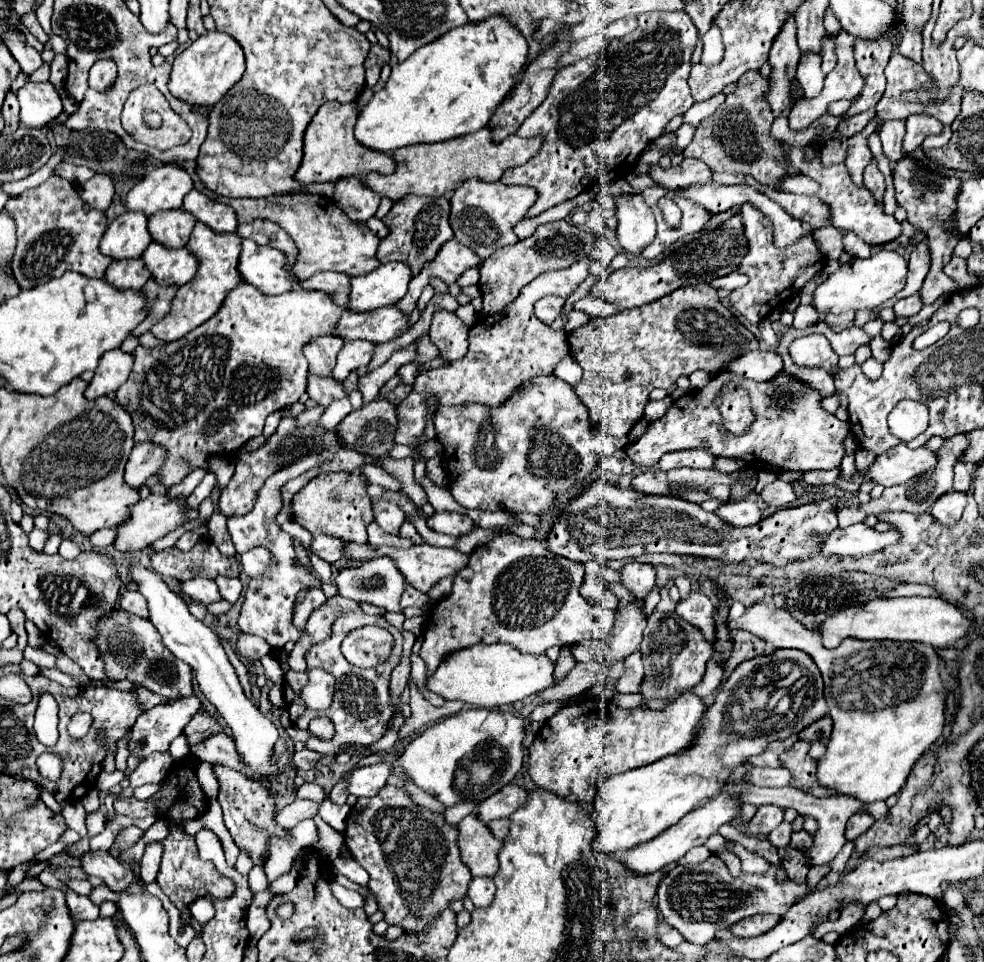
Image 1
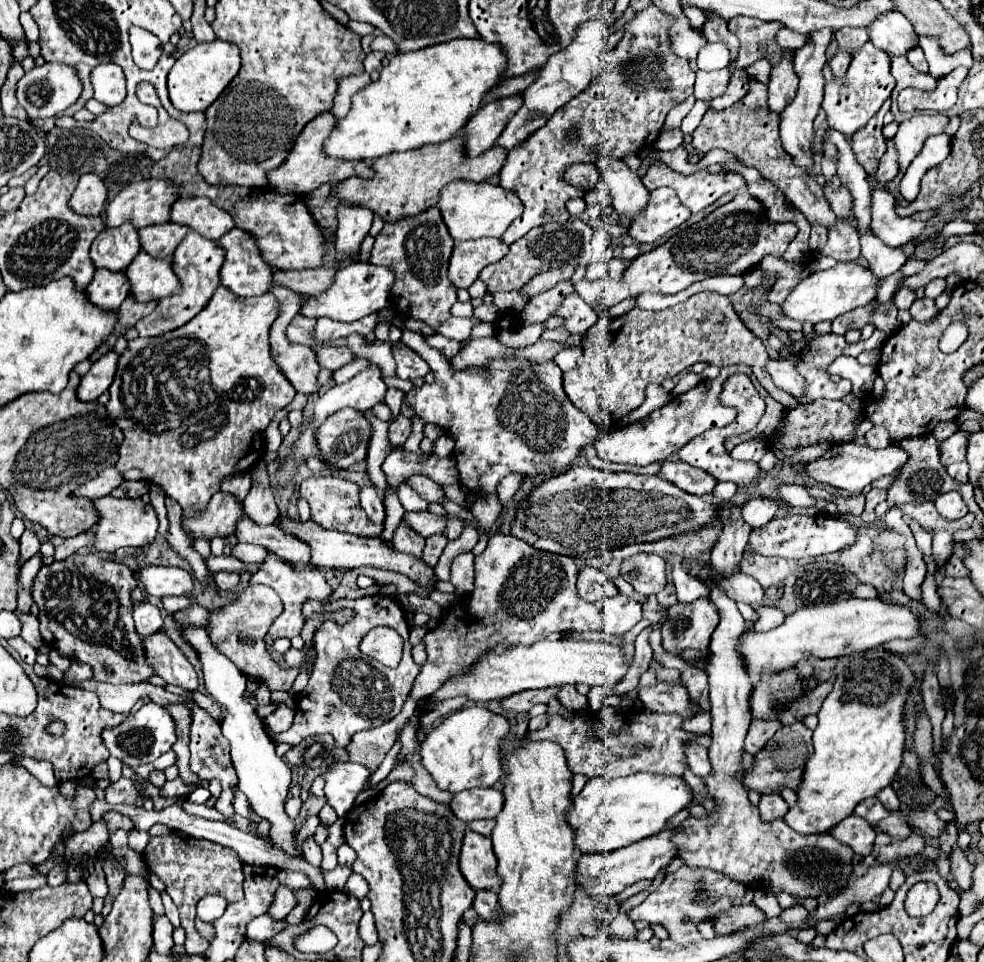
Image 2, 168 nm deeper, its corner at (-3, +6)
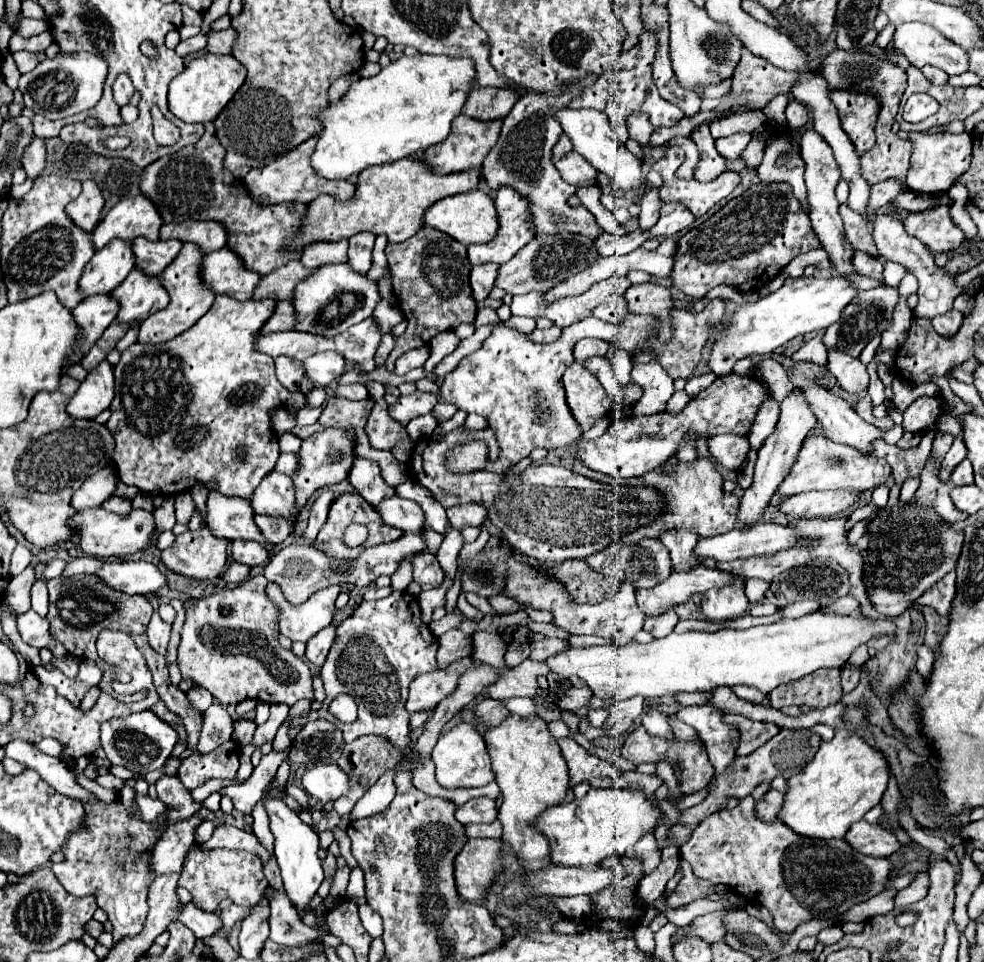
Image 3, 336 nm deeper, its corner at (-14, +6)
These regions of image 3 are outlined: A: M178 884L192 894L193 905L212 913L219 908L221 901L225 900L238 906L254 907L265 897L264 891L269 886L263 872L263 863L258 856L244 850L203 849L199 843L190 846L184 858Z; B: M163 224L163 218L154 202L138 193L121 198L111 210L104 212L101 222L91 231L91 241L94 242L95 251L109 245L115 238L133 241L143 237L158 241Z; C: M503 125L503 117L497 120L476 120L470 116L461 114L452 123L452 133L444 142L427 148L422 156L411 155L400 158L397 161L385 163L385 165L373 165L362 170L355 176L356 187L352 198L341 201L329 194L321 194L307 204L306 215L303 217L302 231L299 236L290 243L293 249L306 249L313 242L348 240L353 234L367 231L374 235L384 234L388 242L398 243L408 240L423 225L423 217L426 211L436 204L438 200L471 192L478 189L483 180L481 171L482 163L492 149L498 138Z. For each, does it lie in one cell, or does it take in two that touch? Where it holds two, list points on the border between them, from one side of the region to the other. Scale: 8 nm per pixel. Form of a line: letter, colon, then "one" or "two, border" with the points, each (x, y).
A: one
B: one
C: two, border (422, 156), (433, 169), (440, 173), (450, 173), (474, 167), (480, 168)

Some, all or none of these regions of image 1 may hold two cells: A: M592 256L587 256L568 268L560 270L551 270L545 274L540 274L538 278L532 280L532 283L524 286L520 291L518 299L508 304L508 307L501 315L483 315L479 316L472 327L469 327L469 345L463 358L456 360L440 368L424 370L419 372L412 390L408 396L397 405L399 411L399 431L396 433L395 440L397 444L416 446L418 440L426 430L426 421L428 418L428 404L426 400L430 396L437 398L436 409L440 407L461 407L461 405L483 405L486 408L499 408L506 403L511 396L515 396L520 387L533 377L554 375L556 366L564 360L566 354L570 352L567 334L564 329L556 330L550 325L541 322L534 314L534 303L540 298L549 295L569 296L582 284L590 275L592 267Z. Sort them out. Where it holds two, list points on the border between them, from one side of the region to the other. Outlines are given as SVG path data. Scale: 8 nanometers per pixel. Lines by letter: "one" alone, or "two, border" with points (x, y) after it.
A: one

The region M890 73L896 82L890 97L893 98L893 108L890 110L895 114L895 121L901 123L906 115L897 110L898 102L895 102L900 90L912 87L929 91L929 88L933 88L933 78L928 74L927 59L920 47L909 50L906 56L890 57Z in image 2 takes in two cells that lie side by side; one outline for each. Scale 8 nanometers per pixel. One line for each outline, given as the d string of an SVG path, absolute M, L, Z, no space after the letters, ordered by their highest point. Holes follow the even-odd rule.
M920 47L909 50L909 53L906 54L906 58L911 63L911 66L917 70L919 73L928 73L928 63L925 58L925 53Z
M894 56L890 57L890 73L895 79L895 86L893 88L893 94L890 98L893 98L893 110L892 114L895 114L895 121L901 123L905 119L905 114L897 110L898 102L895 102L895 98L898 97L900 90L912 87L915 89L929 91L929 88L933 88L933 78L928 73L919 73L906 56Z

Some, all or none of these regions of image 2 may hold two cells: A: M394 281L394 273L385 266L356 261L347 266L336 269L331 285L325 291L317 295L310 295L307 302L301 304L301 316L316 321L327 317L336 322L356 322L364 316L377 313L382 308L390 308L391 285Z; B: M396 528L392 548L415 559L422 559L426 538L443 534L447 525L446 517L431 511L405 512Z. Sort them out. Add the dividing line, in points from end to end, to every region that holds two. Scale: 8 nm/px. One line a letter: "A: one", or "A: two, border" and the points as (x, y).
A: one
B: two, border (401, 522), (413, 529), (425, 539)

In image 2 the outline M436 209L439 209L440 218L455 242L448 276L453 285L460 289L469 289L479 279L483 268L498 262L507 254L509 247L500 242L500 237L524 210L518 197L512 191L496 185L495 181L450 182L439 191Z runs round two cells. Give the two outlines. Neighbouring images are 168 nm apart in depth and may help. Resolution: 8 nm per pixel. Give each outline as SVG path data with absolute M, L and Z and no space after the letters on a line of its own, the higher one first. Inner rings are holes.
M495 181L491 183L450 182L448 186L444 186L439 191L436 209L439 209L440 218L455 243L485 237L500 238L503 232L509 228L515 218L520 217L524 210L518 197L512 191L504 190L501 186L496 185Z
M485 237L455 243L448 276L457 288L469 289L479 279L483 268L501 260L508 250L500 238Z

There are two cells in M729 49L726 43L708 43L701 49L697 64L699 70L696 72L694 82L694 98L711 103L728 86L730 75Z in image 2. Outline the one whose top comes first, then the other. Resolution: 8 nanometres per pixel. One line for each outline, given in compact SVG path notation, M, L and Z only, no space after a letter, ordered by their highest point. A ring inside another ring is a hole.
M708 43L697 57L698 68L703 71L721 70L729 63L730 53L726 43Z
M730 67L714 71L699 69L696 72L696 82L694 82L694 98L711 103L720 94L724 94L728 86L730 69Z

